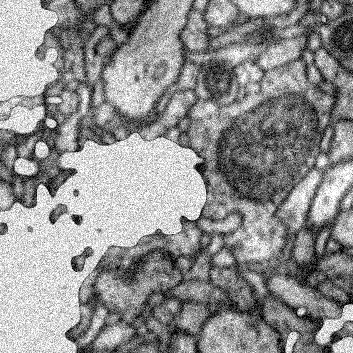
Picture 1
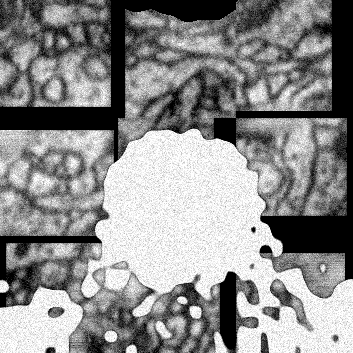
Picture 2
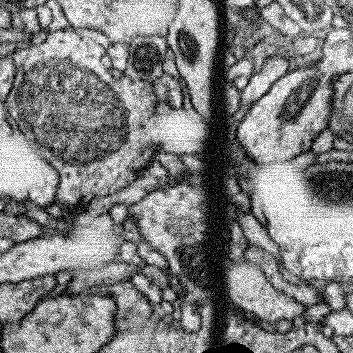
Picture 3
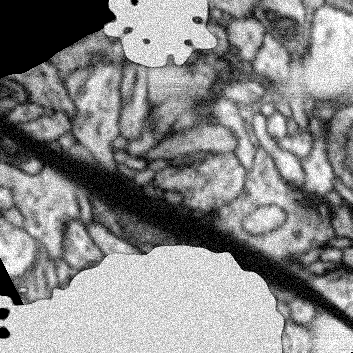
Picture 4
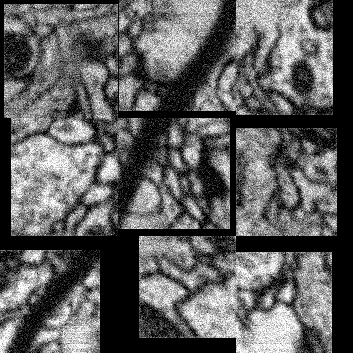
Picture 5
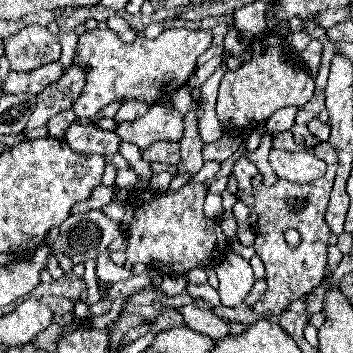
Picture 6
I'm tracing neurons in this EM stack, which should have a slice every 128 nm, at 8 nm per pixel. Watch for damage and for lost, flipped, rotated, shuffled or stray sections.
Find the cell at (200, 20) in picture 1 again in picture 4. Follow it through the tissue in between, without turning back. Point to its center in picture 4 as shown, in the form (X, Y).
(132, 119)

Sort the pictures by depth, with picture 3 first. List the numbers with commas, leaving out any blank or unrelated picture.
3, 1, 4, 2, 6, 5

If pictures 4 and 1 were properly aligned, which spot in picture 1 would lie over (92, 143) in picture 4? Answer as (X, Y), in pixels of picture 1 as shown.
(227, 34)

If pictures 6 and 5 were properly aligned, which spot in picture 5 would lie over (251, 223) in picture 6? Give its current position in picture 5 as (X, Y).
(191, 177)

